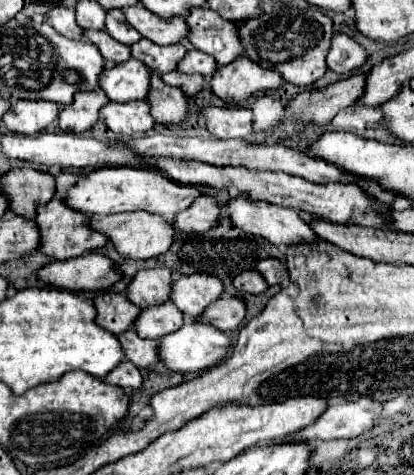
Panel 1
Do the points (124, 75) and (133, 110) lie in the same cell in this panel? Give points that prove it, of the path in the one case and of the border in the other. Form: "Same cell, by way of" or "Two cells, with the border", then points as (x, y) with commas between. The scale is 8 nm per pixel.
Two cells, with the border (109, 101), (125, 103), (128, 101), (145, 100)

